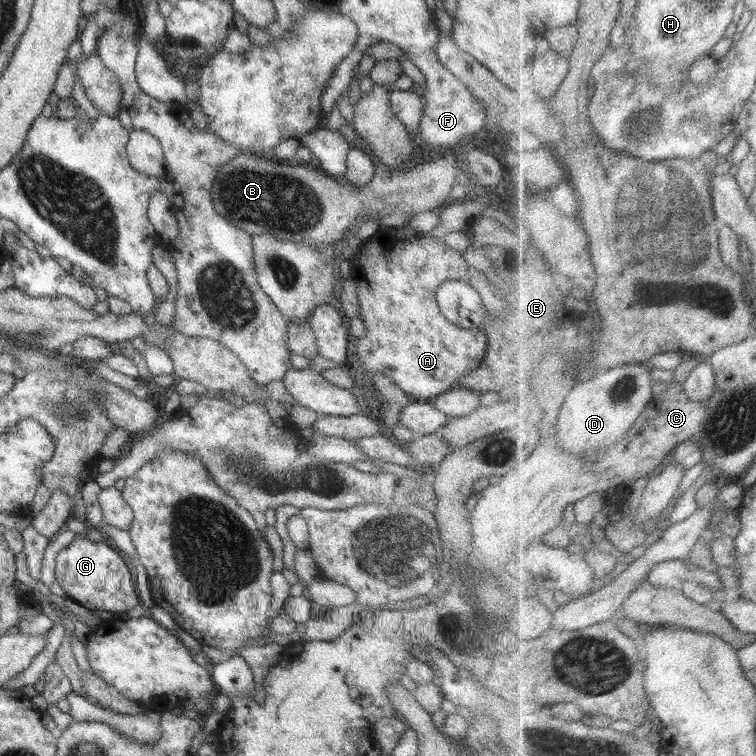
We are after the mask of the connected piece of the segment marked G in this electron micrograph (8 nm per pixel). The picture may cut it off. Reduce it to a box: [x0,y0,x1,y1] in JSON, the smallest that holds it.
[56,538,142,613]

